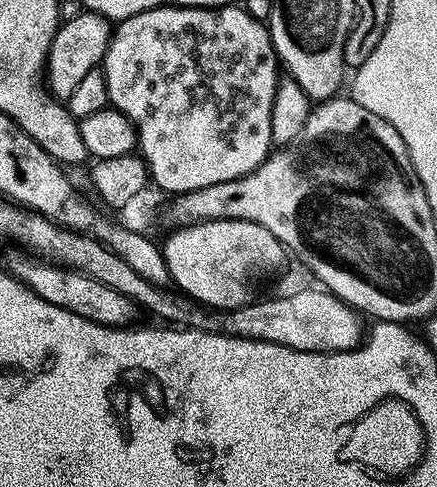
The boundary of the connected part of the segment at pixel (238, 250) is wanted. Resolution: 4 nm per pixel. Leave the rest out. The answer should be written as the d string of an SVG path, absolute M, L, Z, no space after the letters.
M206 220L177 227L162 247L173 285L184 296L212 310L233 309L249 303L256 283L278 271L286 256L285 247L274 234L242 220Z

